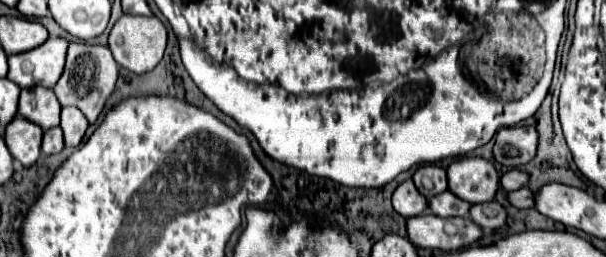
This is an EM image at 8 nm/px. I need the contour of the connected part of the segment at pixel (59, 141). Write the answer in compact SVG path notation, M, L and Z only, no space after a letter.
M59 127L49 129L43 133L43 153L45 155L53 155L53 153L61 153L63 149L63 133Z

